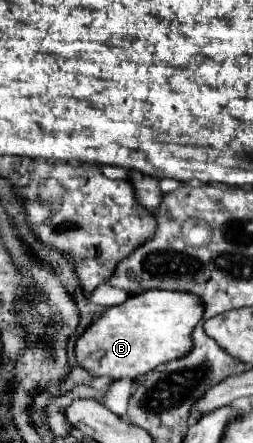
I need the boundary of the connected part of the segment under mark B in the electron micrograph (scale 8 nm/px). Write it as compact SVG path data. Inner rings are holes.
M152 289L138 293L122 305L108 307L76 343L76 361L94 377L138 379L194 347L192 331L204 315L204 303L186 291Z

